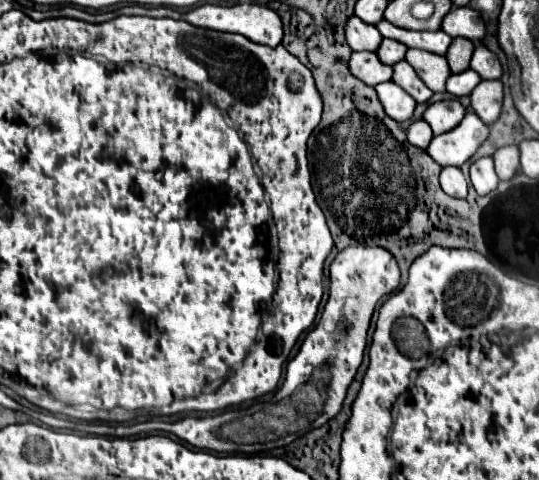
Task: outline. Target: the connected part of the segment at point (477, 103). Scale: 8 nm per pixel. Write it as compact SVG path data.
M480 81L470 93L470 105L474 113L490 125L500 117L502 111L502 83L500 81Z

